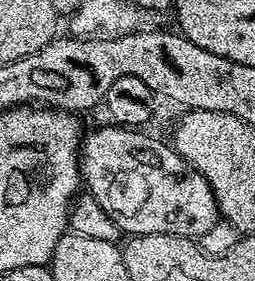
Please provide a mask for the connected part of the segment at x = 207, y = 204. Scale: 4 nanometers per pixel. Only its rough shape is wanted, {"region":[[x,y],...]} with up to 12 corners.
{"region":[[144,130],[87,133],[87,195],[129,237],[201,238],[214,190]]}

